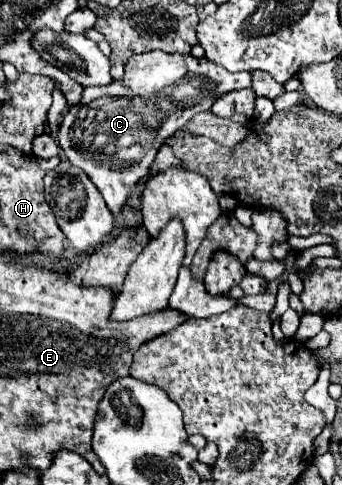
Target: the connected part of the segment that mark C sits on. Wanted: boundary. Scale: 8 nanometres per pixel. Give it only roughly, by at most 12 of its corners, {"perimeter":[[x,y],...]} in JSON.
{"perimeter":[[133,55],[59,145],[113,215],[193,115],[251,75]]}

